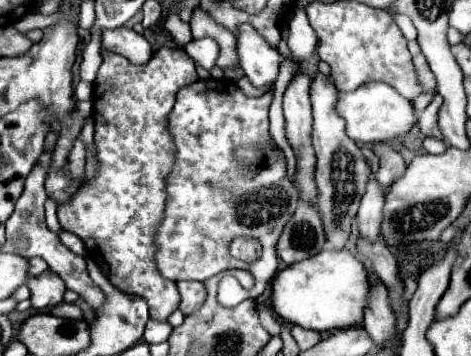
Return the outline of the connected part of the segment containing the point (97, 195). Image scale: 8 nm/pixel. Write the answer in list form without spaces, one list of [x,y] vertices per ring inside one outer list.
[[[163,46],[153,53],[153,58],[143,66],[132,65],[128,63],[124,57],[120,55],[114,55],[114,53],[106,53],[102,51],[104,55],[104,63],[100,65],[98,69],[98,77],[96,77],[96,85],[94,85],[94,119],[96,119],[96,133],[94,133],[94,141],[98,145],[98,157],[100,157],[100,173],[96,179],[92,181],[86,181],[82,185],[82,189],[72,197],[70,203],[66,205],[58,205],[58,221],[62,225],[62,229],[66,231],[72,231],[74,235],[78,235],[84,245],[86,245],[86,251],[88,255],[98,263],[100,271],[104,273],[104,277],[108,277],[108,281],[122,293],[128,293],[128,295],[136,295],[136,297],[142,297],[146,299],[152,315],[150,319],[156,319],[156,321],[166,321],[176,309],[178,309],[178,303],[180,303],[180,295],[178,295],[178,289],[176,289],[176,283],[172,283],[170,279],[162,279],[158,267],[156,267],[156,233],[158,233],[158,227],[164,219],[164,203],[166,203],[166,195],[164,195],[164,179],[170,175],[172,171],[172,163],[176,159],[176,147],[172,147],[172,135],[168,131],[168,113],[172,111],[174,107],[174,101],[176,101],[176,93],[180,87],[188,85],[188,83],[194,83],[198,81],[198,75],[196,75],[196,67],[194,67],[194,61],[188,57],[188,53],[180,47],[167,47]]]

